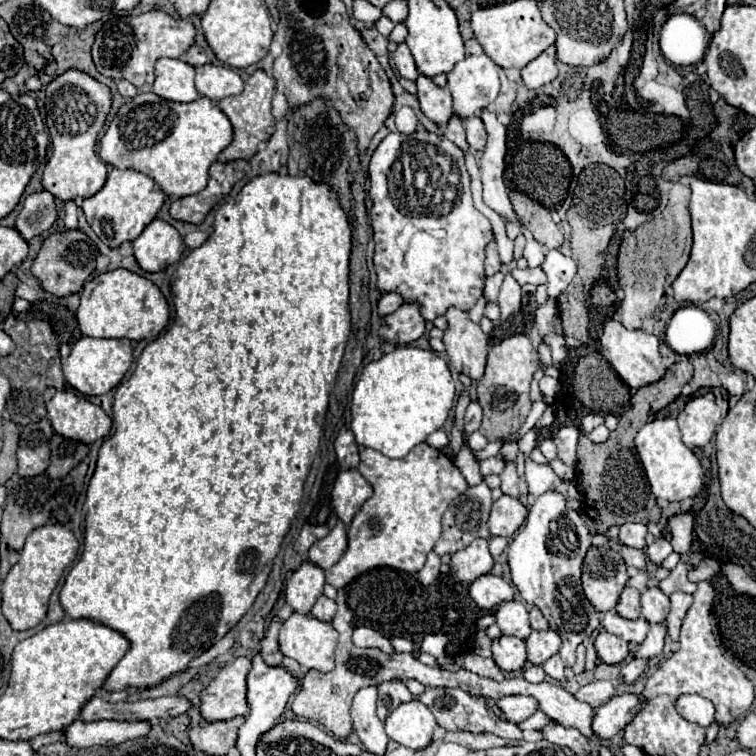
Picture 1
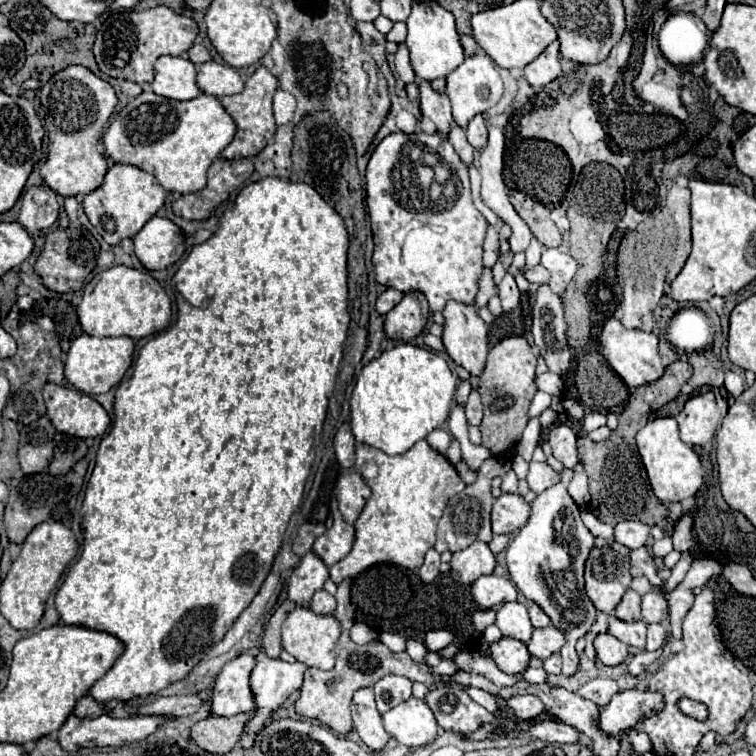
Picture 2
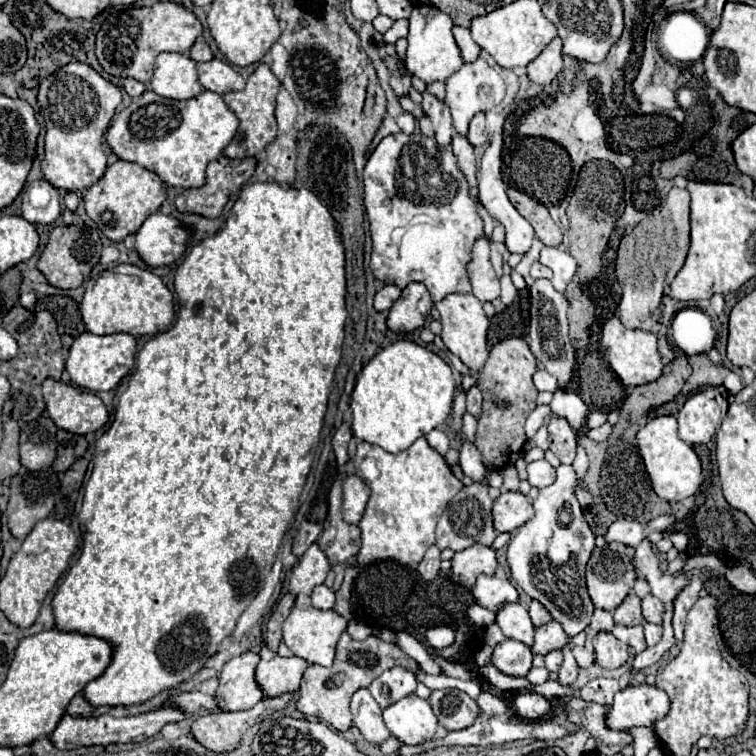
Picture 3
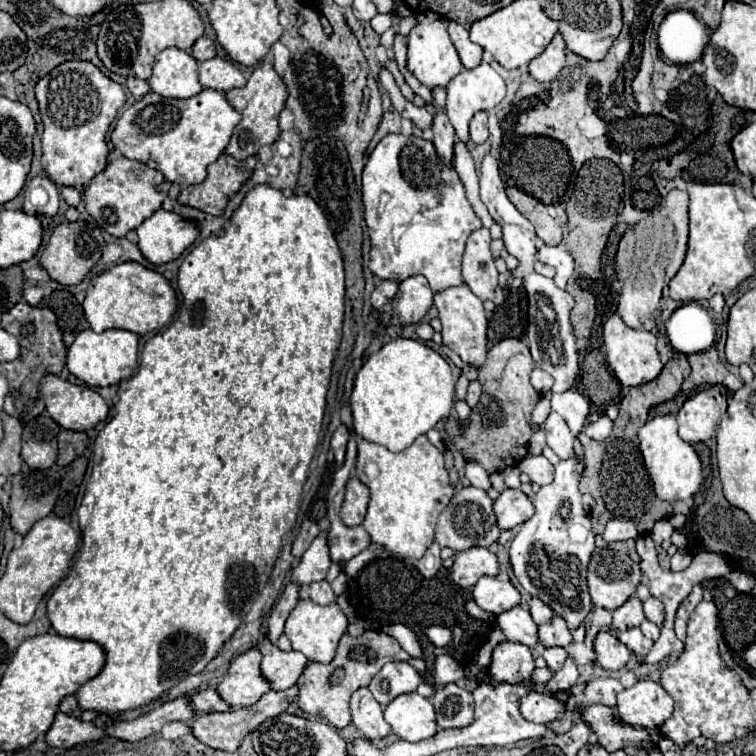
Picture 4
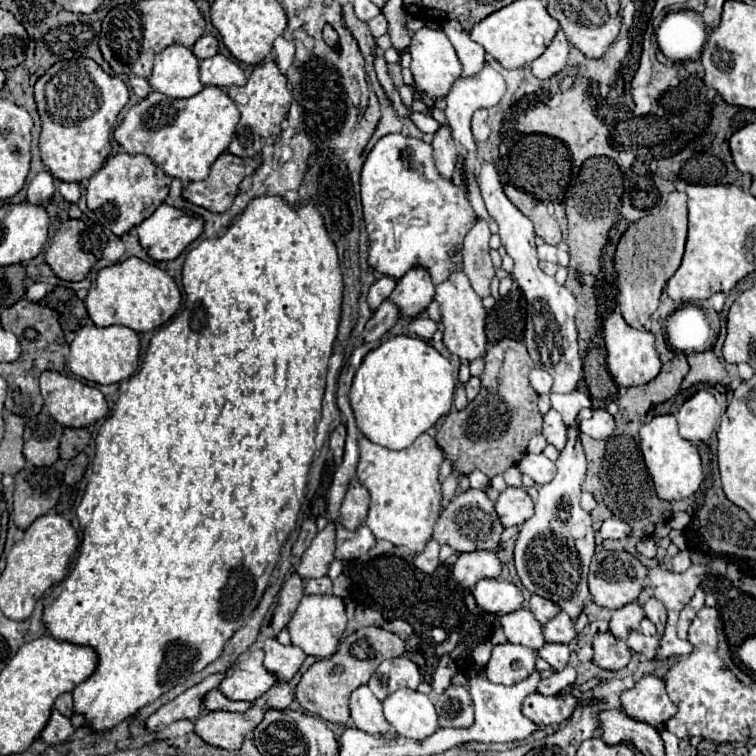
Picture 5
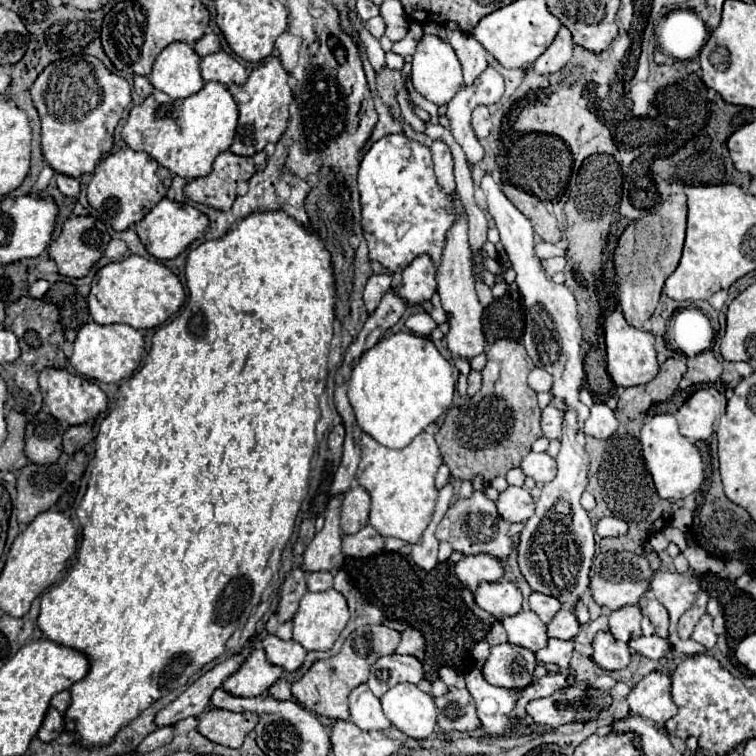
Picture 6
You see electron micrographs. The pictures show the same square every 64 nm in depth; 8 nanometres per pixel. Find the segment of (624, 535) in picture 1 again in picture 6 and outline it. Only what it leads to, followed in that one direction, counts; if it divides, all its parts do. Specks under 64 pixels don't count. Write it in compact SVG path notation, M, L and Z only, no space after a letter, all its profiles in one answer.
M608 516L608 518L602 518L598 524L596 524L596 534L602 536L602 538L608 538L608 536L622 536L628 532L628 524L616 516Z

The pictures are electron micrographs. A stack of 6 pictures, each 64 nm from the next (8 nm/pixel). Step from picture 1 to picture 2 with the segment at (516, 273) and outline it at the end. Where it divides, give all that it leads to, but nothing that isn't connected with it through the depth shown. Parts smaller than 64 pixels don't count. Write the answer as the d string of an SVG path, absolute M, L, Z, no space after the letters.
M534 266L534 268L530 268L526 274L526 280L528 282L534 282L534 284L542 284L542 282L548 282L550 280L550 274L548 274L548 270L544 268L544 266Z

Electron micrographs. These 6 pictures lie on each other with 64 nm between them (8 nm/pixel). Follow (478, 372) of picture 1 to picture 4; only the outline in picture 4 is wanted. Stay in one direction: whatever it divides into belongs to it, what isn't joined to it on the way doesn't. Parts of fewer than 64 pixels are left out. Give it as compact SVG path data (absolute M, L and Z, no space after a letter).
M462 284L462 286L452 286L436 292L434 304L440 312L444 346L456 352L462 358L462 362L470 366L482 366L482 362L486 360L486 328L488 328L482 300L466 284Z

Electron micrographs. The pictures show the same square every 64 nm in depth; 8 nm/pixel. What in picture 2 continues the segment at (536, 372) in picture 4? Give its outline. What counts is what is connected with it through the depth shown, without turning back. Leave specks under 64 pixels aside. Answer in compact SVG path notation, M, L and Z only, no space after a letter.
M544 372L544 374L536 376L536 386L538 386L538 390L544 390L544 392L548 392L552 396L560 394L562 388L564 388L562 380L556 374L552 374L552 372Z

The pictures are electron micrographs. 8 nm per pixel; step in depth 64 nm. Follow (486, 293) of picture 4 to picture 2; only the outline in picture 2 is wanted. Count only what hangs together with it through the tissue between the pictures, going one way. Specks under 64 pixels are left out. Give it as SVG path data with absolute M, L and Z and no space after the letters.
M484 266L482 276L480 276L480 280L478 280L476 306L478 306L478 308L482 308L482 306L484 306L484 304L488 304L488 300L490 300L492 296L496 296L496 294L498 294L498 286L496 286L496 284L494 284L494 280L492 280L492 270Z

